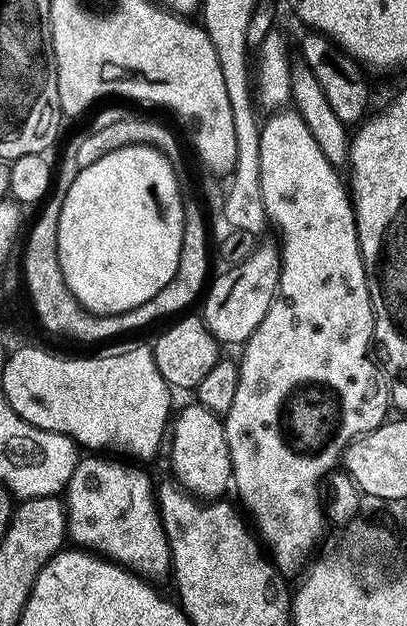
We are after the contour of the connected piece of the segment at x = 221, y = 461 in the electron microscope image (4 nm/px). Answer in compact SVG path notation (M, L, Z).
M189 402L180 413L175 413L170 424L170 440L172 436L172 472L175 483L184 489L185 492L196 498L203 498L205 501L215 501L223 497L224 491L229 491L232 484L232 459L224 433L224 421L221 417L215 416L210 410L206 410L198 403Z

